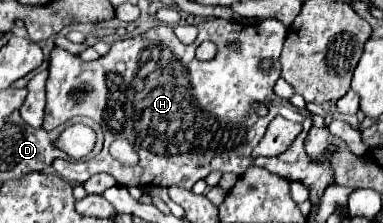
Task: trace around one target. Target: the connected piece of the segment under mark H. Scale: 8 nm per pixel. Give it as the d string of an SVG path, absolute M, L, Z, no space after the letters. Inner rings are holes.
M215 18L211 22L199 24L199 36L193 44L179 42L179 38L175 36L175 32L169 24L159 24L141 36L111 42L109 52L105 56L101 56L99 60L93 60L93 62L83 62L75 54L69 54L61 48L55 48L51 52L49 78L45 84L47 106L45 106L43 128L51 132L53 128L65 124L69 118L85 114L85 116L93 118L95 122L99 122L103 132L105 132L105 146L97 154L97 158L87 160L85 164L69 164L65 160L55 160L53 162L55 172L71 184L83 184L89 176L93 176L97 172L107 172L117 180L119 186L127 186L127 188L129 186L163 186L163 188L179 186L179 188L191 190L197 180L209 176L209 172L213 170L211 164L219 156L221 158L221 172L233 172L233 174L241 176L247 172L249 166L261 166L261 168L265 168L265 170L269 170L269 172L273 172L285 180L299 180L309 188L309 192L311 192L309 200L311 200L311 204L315 204L317 198L323 194L323 190L329 184L333 184L333 180L331 180L329 166L325 162L319 164L319 162L309 160L305 150L303 150L303 140L305 140L309 128L313 126L311 118L303 118L301 134L283 154L279 154L275 158L261 158L261 156L253 158L251 156L253 146L259 144L259 140L263 138L263 134L267 130L267 124L277 114L291 112L291 114L295 114L295 122L297 122L297 108L289 100L283 100L283 98L279 100L279 96L273 92L273 86L275 86L277 78L281 76L279 54L281 54L281 42L285 42L285 36L287 36L287 26L281 24L277 18L261 20L259 28L253 24L247 24L247 28L245 28L243 24L229 22L223 18ZM203 40L211 40L217 46L217 56L207 60L207 62L201 62L195 58L195 48ZM231 40L239 42L241 48L229 50L227 42L231 42ZM263 58L271 58L275 62L271 74L261 74L259 62ZM251 102L263 102L269 108L269 116L259 118L251 110ZM117 138L125 138L133 144L133 148L139 154L137 166L129 168L129 166L123 166L123 164L113 160L113 156L109 154L109 144Z

